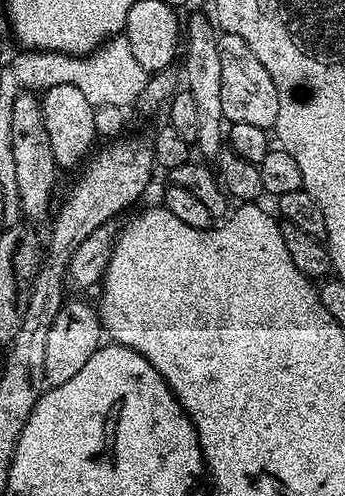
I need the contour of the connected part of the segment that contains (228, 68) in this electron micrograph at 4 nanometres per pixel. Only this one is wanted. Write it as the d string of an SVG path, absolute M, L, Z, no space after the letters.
M221 32L217 38L217 45L223 114L226 121L229 124L251 122L260 128L272 129L279 118L279 90L275 90L275 82L271 74L267 74L263 62L255 58L251 46L247 46L247 42L239 38L239 34Z

